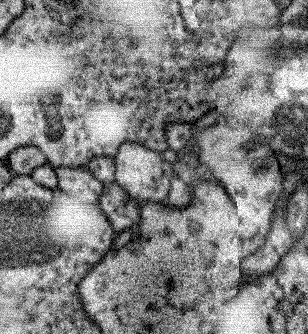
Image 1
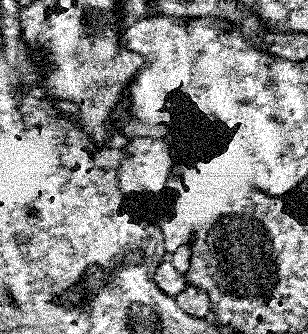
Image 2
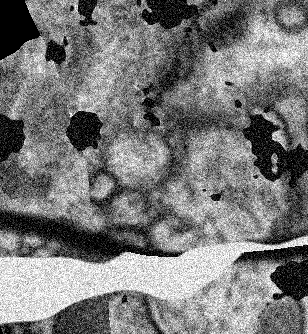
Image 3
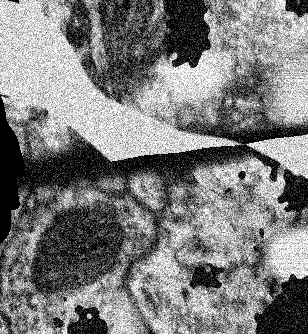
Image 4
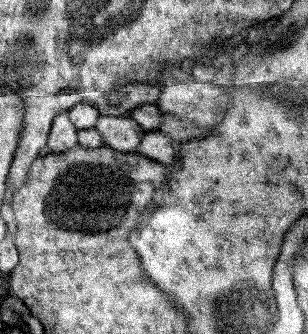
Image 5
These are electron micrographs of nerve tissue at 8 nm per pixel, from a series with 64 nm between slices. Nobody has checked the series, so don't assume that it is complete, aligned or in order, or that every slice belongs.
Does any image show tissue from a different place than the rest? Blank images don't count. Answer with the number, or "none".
none

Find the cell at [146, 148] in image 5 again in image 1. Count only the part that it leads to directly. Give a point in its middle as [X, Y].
[115, 204]

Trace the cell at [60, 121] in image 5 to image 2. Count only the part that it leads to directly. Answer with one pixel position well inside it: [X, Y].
[194, 300]

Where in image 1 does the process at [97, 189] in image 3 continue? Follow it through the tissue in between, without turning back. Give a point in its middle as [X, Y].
[103, 168]

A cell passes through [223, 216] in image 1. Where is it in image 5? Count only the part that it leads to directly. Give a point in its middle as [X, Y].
[237, 191]

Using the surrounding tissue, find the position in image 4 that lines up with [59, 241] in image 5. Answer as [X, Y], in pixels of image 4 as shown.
[49, 306]

